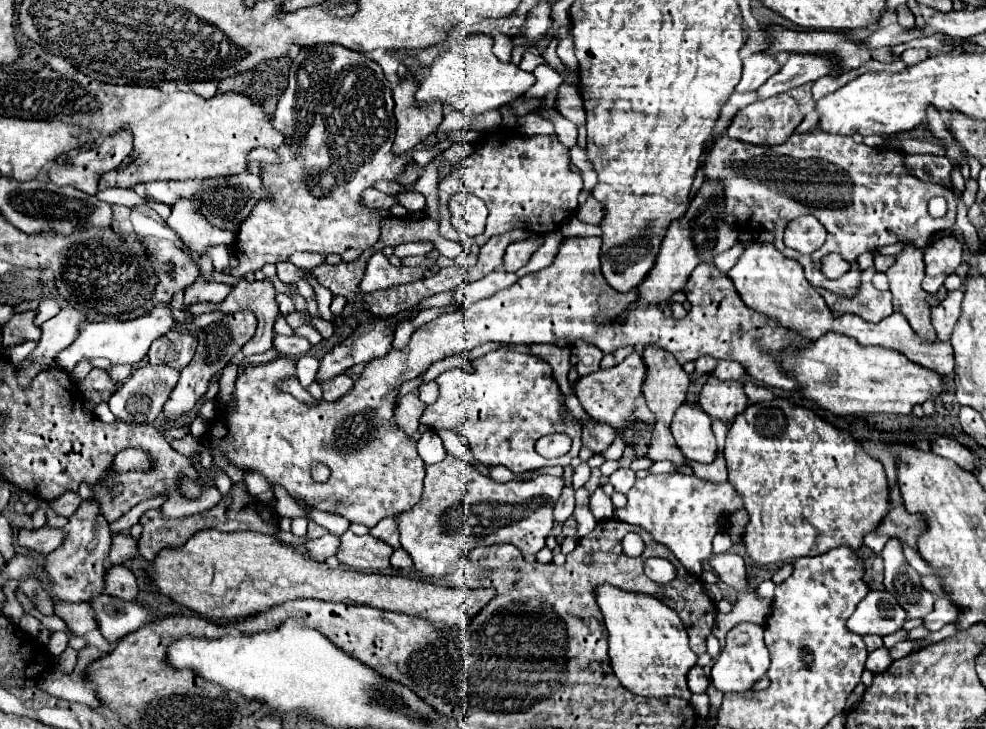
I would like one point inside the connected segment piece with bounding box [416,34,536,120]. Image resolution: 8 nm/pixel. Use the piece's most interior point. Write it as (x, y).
(468, 77)

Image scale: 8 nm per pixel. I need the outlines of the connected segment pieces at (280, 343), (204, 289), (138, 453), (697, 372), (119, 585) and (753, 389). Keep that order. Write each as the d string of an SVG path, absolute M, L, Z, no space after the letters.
M276 334L274 338L274 348L284 356L292 356L292 358L300 358L302 354L306 354L312 346L306 338L300 336L280 336Z
M198 278L194 284L190 284L184 292L184 306L196 304L196 302L222 302L230 294L230 284L218 284L218 282L206 282Z
M128 448L128 450L122 450L116 456L114 468L120 470L120 472L128 472L128 470L150 470L150 458L142 450Z
M702 356L702 358L698 358L696 362L694 362L694 372L690 374L690 380L692 382L696 382L702 374L710 374L712 370L714 370L714 366L716 366L716 360L712 358L712 356Z
M112 566L106 574L104 592L112 598L134 602L138 598L138 584L136 584L134 574L124 566Z
M748 382L748 384L744 386L744 390L746 390L746 396L748 396L748 400L750 400L752 404L768 402L768 400L774 398L774 394L772 394L770 388L766 388L766 386L758 386L758 384L752 384L752 382Z

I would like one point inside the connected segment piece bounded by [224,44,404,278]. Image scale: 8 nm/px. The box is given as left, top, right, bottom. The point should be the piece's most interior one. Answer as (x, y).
(336, 114)

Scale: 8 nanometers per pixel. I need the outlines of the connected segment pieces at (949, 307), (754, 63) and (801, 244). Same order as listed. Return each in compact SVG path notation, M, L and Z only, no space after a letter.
M950 292L944 302L936 308L932 308L932 326L936 330L938 340L950 340L950 332L954 330L954 324L958 322L960 316L960 302L962 302L962 292Z
M752 54L744 60L742 80L736 86L736 92L750 92L758 90L770 76L774 76L780 70L774 56L768 54Z
M800 216L792 220L784 234L786 246L802 254L812 254L824 244L824 240L826 240L826 230L814 216Z

